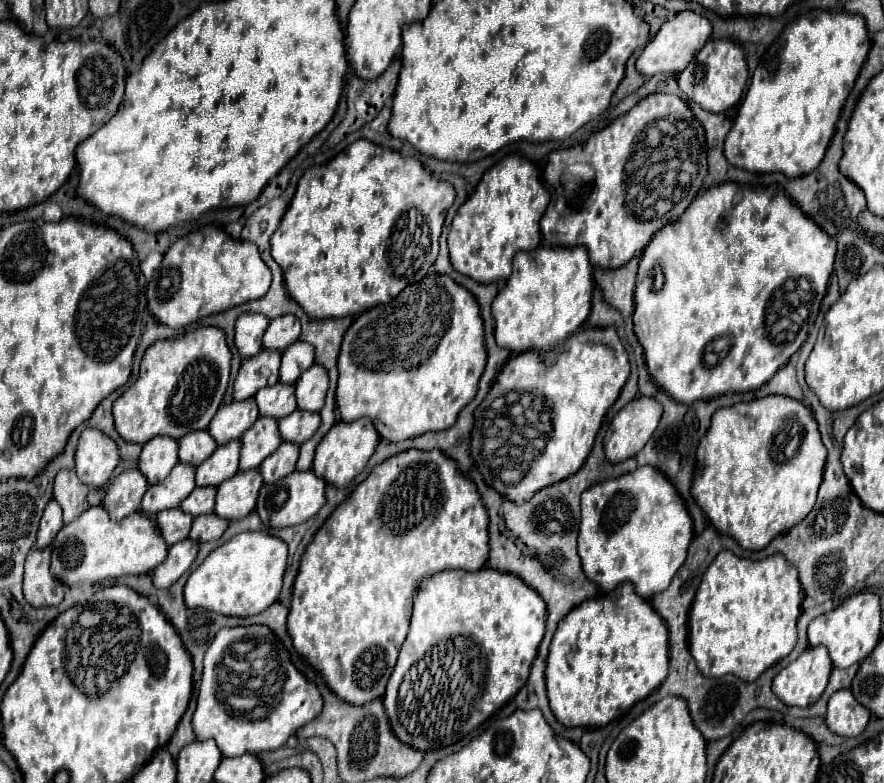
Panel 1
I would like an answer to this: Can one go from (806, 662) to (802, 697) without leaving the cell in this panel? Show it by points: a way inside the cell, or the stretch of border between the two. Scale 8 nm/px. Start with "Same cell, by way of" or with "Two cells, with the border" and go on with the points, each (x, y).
Same cell, by way of (805, 693)

